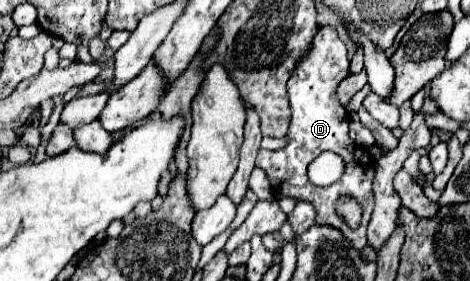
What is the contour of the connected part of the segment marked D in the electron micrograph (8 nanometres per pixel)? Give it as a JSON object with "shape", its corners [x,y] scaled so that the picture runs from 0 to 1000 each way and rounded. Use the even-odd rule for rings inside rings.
{"shape":[[[683,96],[666,139],[662,181],[636,217],[636,231],[628,238],[628,253],[611,295],[615,367],[619,367],[619,402],[623,402],[615,473],[611,473],[615,516],[602,537],[551,537],[547,594],[555,594],[568,616],[577,665],[585,673],[585,687],[594,701],[619,701],[628,715],[662,722],[670,737],[670,758],[674,758],[670,794],[674,801],[704,801],[709,815],[721,815],[734,836],[734,851],[764,893],[764,907],[772,922],[781,922],[772,907],[772,879],[781,865],[777,822],[781,822],[781,794],[785,794],[789,758],[794,758],[794,708],[798,708],[794,701],[798,566],[781,530],[772,530],[755,502],[747,502],[738,395],[713,338],[717,302],[738,267],[743,267],[743,203],[738,203],[734,153],[721,139],[721,125],[709,96]],[[687,537],[717,544],[734,580],[730,630],[717,651],[700,658],[696,673],[666,658],[653,630],[657,580],[670,559],[679,559]],[[726,694],[760,701],[768,737],[772,737],[772,786],[768,786],[768,808],[760,822],[730,801],[730,786],[713,765],[713,722]]]}

